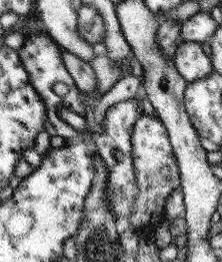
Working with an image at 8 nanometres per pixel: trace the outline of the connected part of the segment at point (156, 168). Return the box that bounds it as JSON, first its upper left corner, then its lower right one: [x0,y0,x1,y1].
[127,113,181,239]

